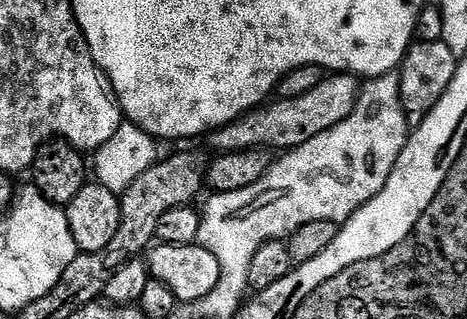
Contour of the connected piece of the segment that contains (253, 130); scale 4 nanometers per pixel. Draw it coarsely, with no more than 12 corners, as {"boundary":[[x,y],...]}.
{"boundary":[[329,73],[212,132],[213,151],[292,149],[351,117],[359,79]]}

